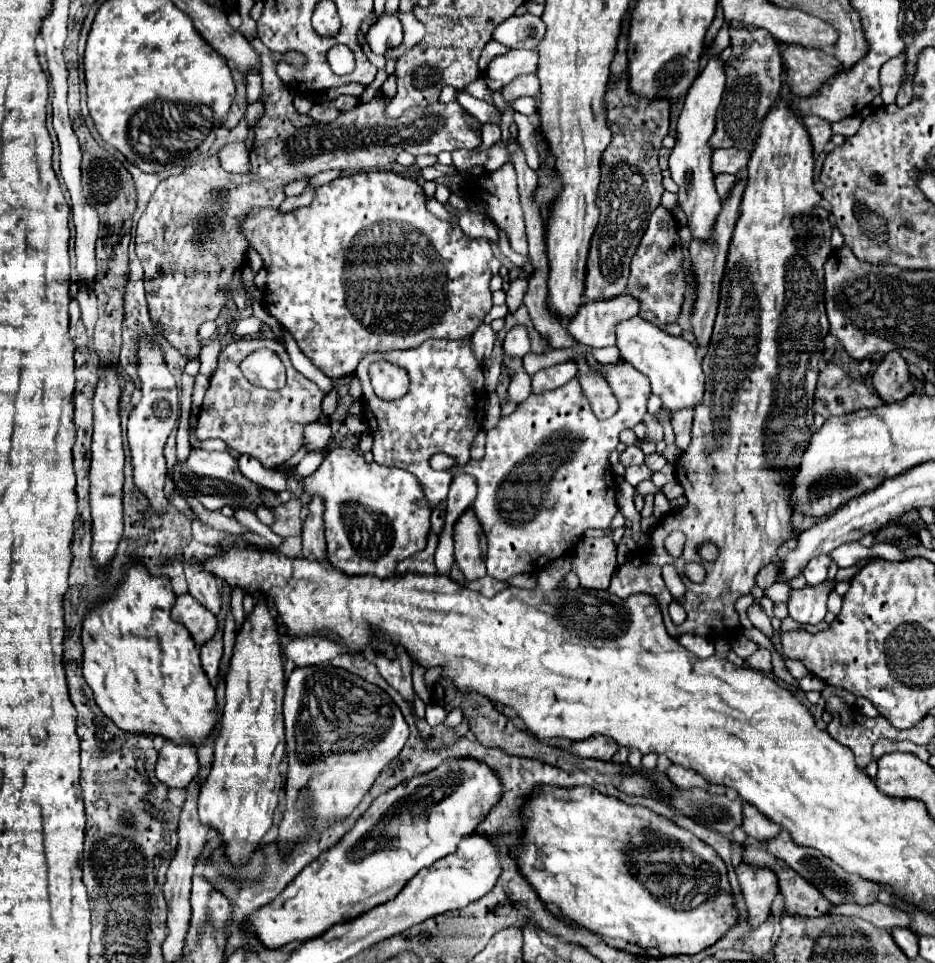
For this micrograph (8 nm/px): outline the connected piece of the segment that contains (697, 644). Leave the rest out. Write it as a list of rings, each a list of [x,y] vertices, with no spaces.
[[[686,633],[686,635],[678,637],[678,641],[680,641],[688,651],[692,651],[692,653],[698,655],[698,657],[710,657],[710,655],[714,655],[714,643],[712,643],[712,639],[704,637],[704,635]]]

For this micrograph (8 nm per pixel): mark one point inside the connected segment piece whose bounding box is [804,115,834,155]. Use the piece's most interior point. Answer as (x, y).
(820, 130)

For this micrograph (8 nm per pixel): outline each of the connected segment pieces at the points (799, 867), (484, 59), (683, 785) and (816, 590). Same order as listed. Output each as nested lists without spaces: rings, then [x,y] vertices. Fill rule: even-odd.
[[[782,829],[780,835],[776,835],[776,839],[770,839],[768,845],[766,845],[766,849],[768,849],[768,853],[772,853],[774,857],[786,861],[786,865],[790,865],[798,875],[802,875],[804,879],[808,879],[808,881],[810,881],[816,889],[820,889],[820,893],[822,893],[826,899],[830,899],[832,903],[846,903],[846,901],[852,903],[852,901],[856,901],[856,903],[866,905],[866,903],[874,903],[876,897],[878,897],[878,901],[895,906],[893,896],[884,887],[881,888],[878,894],[878,887],[880,887],[878,883],[870,883],[870,881],[866,881],[866,879],[862,879],[862,877],[858,877],[858,875],[846,873],[844,869],[840,869],[838,865],[834,865],[830,859],[826,859],[824,855],[820,855],[816,849],[798,847],[798,845],[790,839],[790,835],[788,835],[786,829]]]
[[[490,41],[490,43],[484,47],[482,55],[480,55],[480,61],[478,61],[478,67],[480,67],[480,71],[482,71],[482,73],[486,73],[486,69],[488,69],[490,61],[492,61],[494,57],[498,57],[498,55],[504,55],[506,51],[508,51],[508,49],[506,49],[506,47],[502,47],[500,43],[496,43],[496,41]]]
[[[670,765],[666,769],[666,777],[680,789],[696,789],[696,787],[706,789],[706,785],[708,785],[708,781],[704,781],[702,775],[696,775],[694,771],[688,771],[680,765]]]
[[[828,579],[822,585],[804,585],[802,589],[794,589],[788,599],[790,617],[798,623],[820,623],[828,611],[826,599],[832,593],[832,589],[834,583]]]

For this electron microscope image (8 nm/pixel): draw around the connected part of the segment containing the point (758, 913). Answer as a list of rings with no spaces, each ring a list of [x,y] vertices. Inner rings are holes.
[[[738,865],[736,875],[742,887],[742,895],[748,905],[748,923],[752,927],[758,927],[770,913],[770,905],[774,897],[778,895],[778,883],[776,883],[776,873],[770,869],[762,867],[752,867],[752,865]]]

